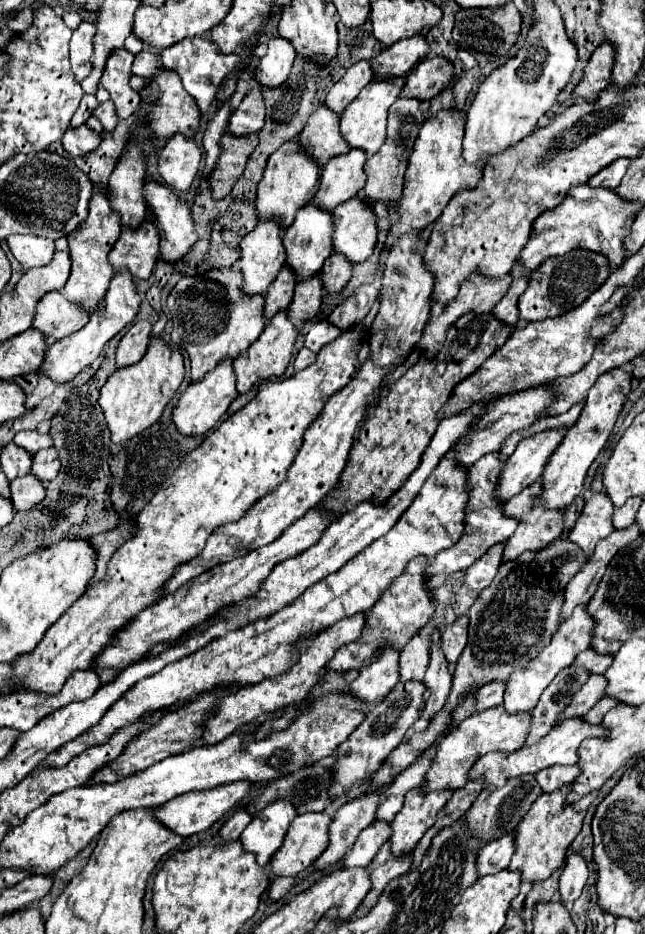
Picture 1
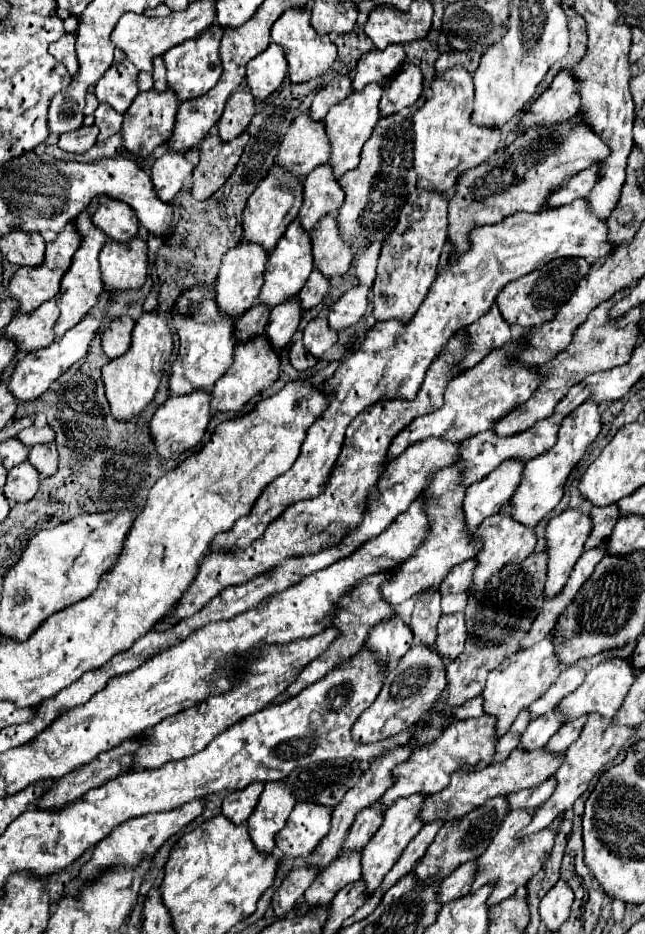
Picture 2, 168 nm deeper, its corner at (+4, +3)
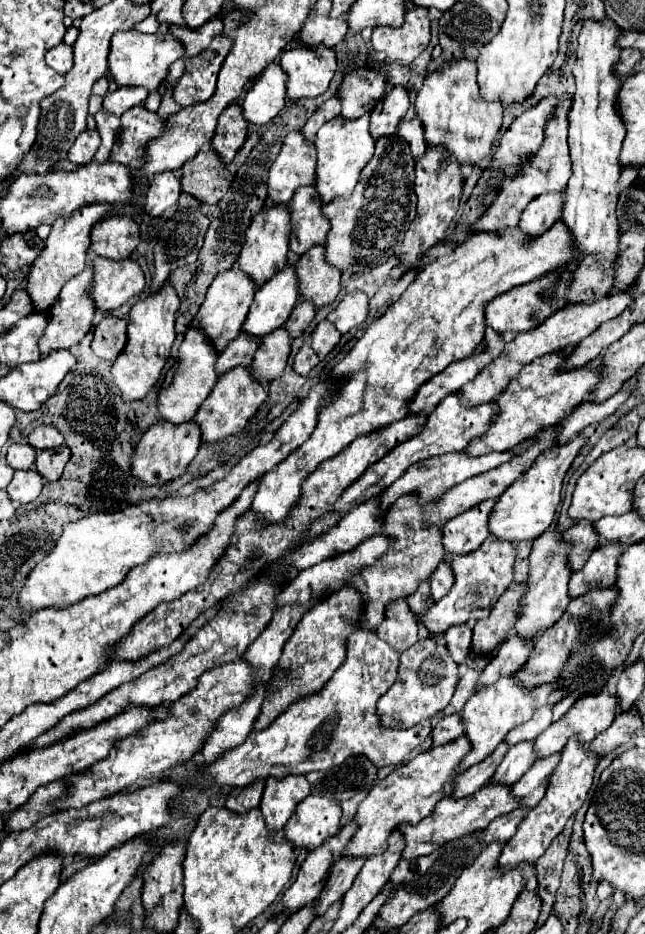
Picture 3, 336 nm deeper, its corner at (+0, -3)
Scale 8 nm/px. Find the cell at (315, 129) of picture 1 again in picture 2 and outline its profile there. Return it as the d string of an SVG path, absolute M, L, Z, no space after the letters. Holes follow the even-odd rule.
M305 112L293 120L275 162L295 176L307 176L315 166L325 164L329 156L331 146L325 124Z

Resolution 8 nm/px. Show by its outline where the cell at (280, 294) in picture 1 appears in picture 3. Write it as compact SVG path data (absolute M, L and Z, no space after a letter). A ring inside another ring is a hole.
M237 336L235 340L231 340L231 344L219 354L217 362L215 362L215 372L217 376L223 376L225 372L229 372L231 368L237 366L249 366L255 354L259 340L247 340L247 336Z

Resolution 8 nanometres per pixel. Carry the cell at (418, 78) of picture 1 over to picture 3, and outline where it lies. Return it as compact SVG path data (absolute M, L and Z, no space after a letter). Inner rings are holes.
M401 86L391 88L371 110L371 118L369 118L371 136L375 136L375 140L381 136L391 136L397 130L397 124L405 116L407 108L409 108L407 90Z

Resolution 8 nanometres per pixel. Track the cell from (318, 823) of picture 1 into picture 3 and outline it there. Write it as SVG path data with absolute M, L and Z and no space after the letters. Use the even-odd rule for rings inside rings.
M309 794L297 804L293 816L285 824L287 838L297 848L317 848L339 832L341 804L331 798Z

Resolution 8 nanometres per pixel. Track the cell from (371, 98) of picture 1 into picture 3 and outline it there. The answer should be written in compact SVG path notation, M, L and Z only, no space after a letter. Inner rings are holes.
M361 116L359 120L329 120L317 132L315 148L317 148L317 172L315 172L315 190L319 194L321 204L329 204L335 198L351 196L361 170L373 156L375 140L369 134L369 116Z

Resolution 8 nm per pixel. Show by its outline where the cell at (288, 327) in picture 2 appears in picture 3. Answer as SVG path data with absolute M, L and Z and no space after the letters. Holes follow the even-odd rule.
M279 328L279 332L271 332L271 336L263 336L263 340L259 340L259 348L251 364L253 378L261 384L279 378L287 366L289 352L291 338L287 336L285 328Z

